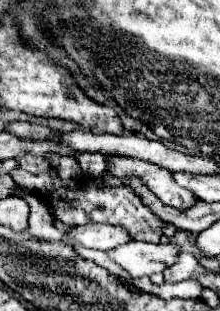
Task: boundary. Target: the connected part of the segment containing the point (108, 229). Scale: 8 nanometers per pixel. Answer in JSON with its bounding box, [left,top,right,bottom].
[65,225,133,251]

